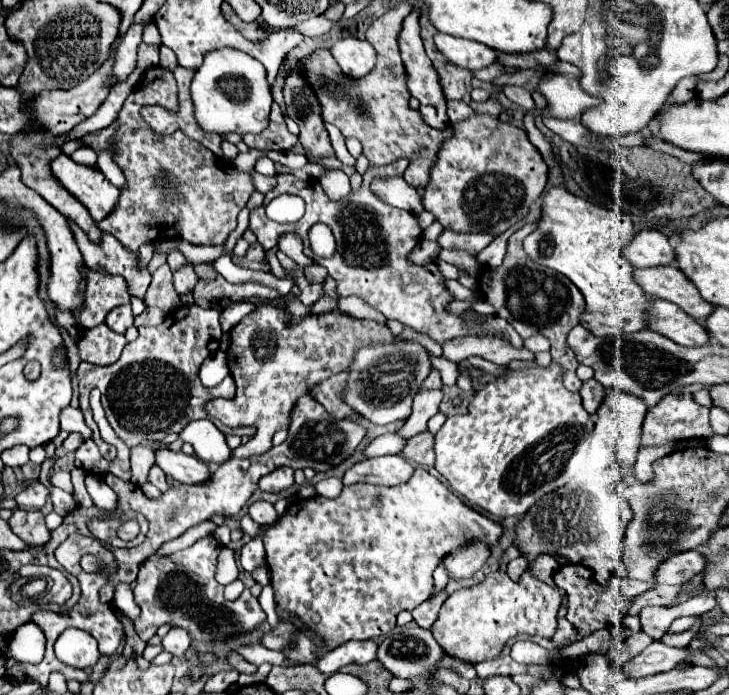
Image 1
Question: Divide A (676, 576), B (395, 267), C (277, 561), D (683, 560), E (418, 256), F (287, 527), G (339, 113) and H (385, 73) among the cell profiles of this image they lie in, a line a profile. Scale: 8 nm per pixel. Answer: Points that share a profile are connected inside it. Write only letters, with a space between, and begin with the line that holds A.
A D
B
C F
E
G H

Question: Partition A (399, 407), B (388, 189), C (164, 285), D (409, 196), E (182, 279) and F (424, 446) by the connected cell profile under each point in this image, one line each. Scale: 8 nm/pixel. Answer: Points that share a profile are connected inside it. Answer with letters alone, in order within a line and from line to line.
A
B D
C
E
F

